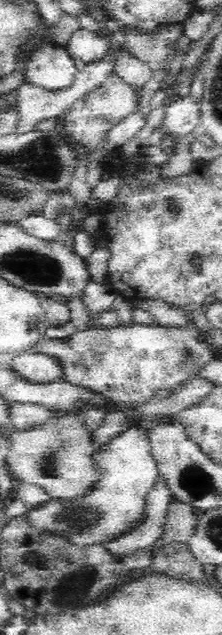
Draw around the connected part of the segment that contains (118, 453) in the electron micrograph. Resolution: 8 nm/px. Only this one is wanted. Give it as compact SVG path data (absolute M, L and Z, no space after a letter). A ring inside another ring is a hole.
M139 425L128 428L112 438L108 447L95 454L95 458L104 470L104 477L98 486L87 496L75 500L53 498L44 505L27 511L27 517L37 529L51 531L78 546L106 546L142 517L146 503L144 497L159 477L157 462L150 448L150 431Z

